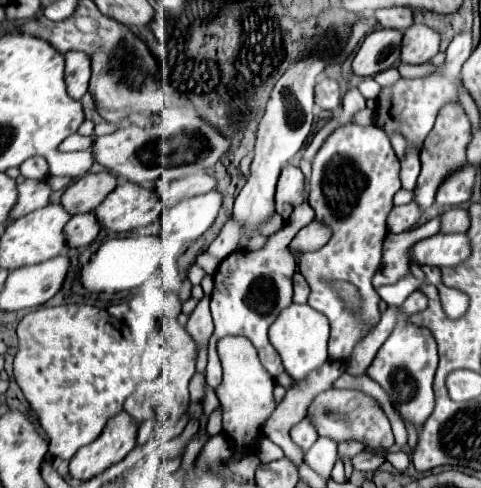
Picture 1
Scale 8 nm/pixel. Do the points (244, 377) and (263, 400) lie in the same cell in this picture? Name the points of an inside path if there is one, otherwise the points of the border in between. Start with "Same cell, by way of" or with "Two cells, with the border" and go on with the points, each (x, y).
Same cell, by way of (255, 388)

